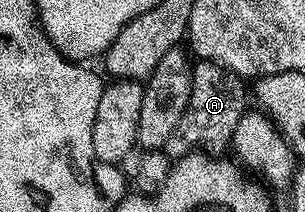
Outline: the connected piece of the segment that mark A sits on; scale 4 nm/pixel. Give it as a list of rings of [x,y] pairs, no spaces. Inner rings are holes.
[[[198,60],[193,66],[191,97],[188,98],[187,108],[164,141],[161,148],[164,153],[171,159],[178,159],[198,148],[195,147],[198,143],[207,146],[204,148],[211,151],[223,146],[226,148],[232,140],[235,125],[247,110],[242,84],[244,82],[240,78],[234,77],[217,63]]]

